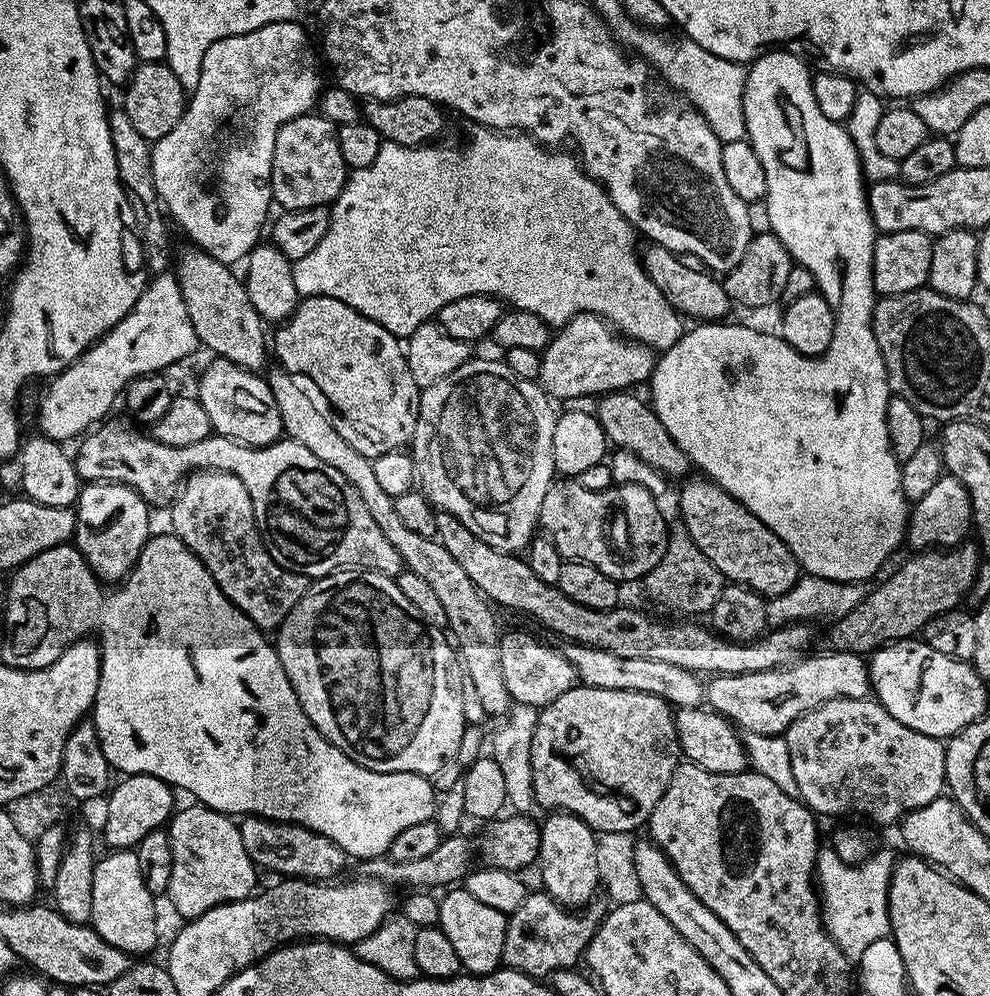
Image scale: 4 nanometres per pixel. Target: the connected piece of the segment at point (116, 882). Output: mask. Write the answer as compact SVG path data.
M112 850L107 854L109 856L101 855L94 866L94 906L90 924L107 944L128 953L129 957L140 958L156 944L157 901L152 892L146 890L146 882L142 882L142 869L138 867L135 851Z

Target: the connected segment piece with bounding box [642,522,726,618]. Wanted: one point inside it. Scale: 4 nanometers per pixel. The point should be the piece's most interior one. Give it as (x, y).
(685, 580)

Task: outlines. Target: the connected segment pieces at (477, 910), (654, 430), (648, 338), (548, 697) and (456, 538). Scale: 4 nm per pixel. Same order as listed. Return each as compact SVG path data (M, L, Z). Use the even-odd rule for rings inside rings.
M452 886L439 897L439 928L458 953L458 962L465 973L473 976L489 976L502 964L502 945L506 943L508 916L478 902L462 886ZM445 894L445 896L443 896Z
M632 390L605 392L595 401L594 415L596 421L602 426L609 445L613 449L628 451L630 454L636 455L646 466L660 472L669 481L673 482L679 476L687 477L689 475L687 472L693 471L694 468L692 461L678 446L678 442L674 442L674 438L670 438L670 430L666 430L666 426L662 426L651 403L647 399L639 400L635 396L636 394Z
M479 126L471 130L473 132L469 134L464 148L447 148L446 145L440 144L441 142L429 142L419 148L381 143L378 158L374 158L370 166L355 169L349 175L338 198L332 201L330 226L322 242L318 242L318 246L314 246L314 250L310 250L306 258L293 263L294 286L298 286L301 297L338 298L338 302L354 306L354 310L378 322L398 338L407 338L410 334L414 334L414 330L418 330L418 326L429 323L436 312L442 310L442 306L446 306L446 302L454 302L467 296L494 296L505 305L530 310L530 314L538 314L538 318L548 321L552 326L563 326L578 314L589 312L611 325L619 335L634 340L637 344L644 344L653 350L674 346L674 342L678 342L678 338L682 338L685 334L685 321L646 274L638 248L636 252L636 240L638 241L636 229L620 213L618 206L612 204L612 199L608 197L601 184L584 171L579 159L573 153L571 156L568 152L560 152L564 150L541 147L527 134L513 134L508 130Z
M505 631L500 637L500 665L502 678L506 678L506 690L517 704L525 704L537 710L546 707L558 694L577 687L576 671L564 660L559 651L554 652L524 632Z
M448 512L436 513L435 539L446 546L446 550L450 550L450 555L456 559L458 566L462 566L462 570L466 570L466 575L470 577L470 582L474 582L480 595L497 609L509 608L512 612L521 612L537 620L542 627L549 628L554 635L561 636L561 641L608 650L618 654L618 658L650 658L654 662L682 666L686 671L697 674L737 676L783 668L811 649L808 647L812 644L813 625L808 622L776 626L765 631L758 640L737 642L725 640L707 627L699 628L696 622L663 624L660 620L651 620L644 612L635 612L625 606L608 610L590 610L586 606L578 606L578 602L570 602L570 598L562 594L559 586L542 582L530 570L527 559L510 552L499 552L494 546L482 542L482 538L466 530L466 526L462 526L462 522Z

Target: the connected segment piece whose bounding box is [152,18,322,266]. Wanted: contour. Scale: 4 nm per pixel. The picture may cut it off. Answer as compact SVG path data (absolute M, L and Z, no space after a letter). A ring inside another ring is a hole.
M292 18L214 42L202 58L198 86L187 97L182 118L178 118L178 126L152 144L156 194L171 223L175 227L177 224L192 239L189 241L195 247L204 249L218 262L235 265L235 260L243 261L261 243L260 231L263 228L265 231L269 219L268 207L274 204L274 138L278 138L278 130L286 122L309 115L320 99L322 83L320 72L316 69L318 52L314 44L313 48L303 26L295 24Z

